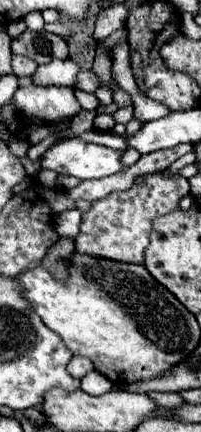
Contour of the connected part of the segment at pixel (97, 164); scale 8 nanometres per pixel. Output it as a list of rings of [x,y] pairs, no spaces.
[[[69,137],[53,143],[39,159],[41,169],[73,175],[79,179],[99,179],[121,171],[121,155],[105,145],[87,143],[79,137]]]

